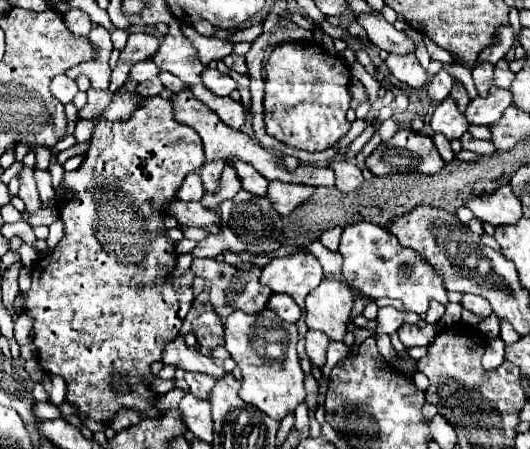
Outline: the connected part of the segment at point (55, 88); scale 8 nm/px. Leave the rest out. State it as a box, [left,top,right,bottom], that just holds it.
[51,75,79,103]

